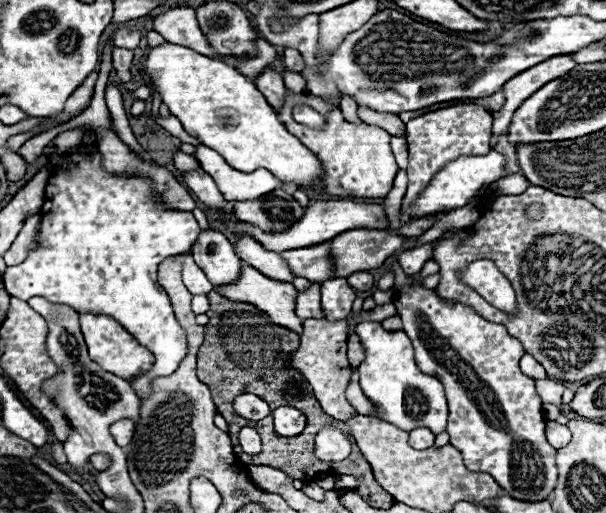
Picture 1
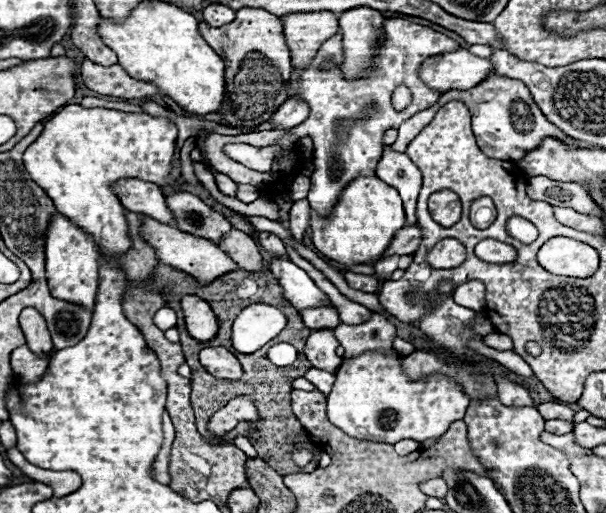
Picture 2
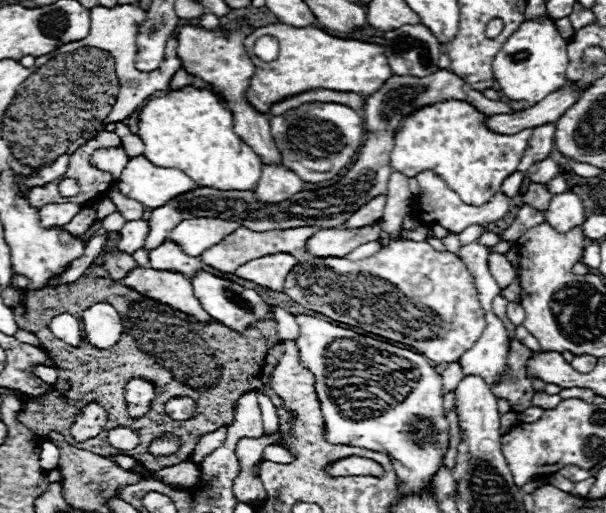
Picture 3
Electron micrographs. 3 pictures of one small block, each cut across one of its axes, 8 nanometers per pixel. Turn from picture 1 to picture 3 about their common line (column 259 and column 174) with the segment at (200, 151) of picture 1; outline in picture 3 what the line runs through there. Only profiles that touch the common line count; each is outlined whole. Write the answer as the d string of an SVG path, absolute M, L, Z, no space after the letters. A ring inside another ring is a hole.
M144 156L128 160L116 184L124 196L138 200L146 208L158 208L166 204L166 200L178 196L178 192L190 192L190 188L200 188L184 172L176 168L154 166Z

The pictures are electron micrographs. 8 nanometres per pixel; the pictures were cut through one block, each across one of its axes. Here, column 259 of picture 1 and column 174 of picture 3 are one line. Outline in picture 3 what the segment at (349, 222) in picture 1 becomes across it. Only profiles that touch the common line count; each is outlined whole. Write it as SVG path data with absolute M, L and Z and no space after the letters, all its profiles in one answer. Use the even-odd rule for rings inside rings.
M192 218L180 222L168 238L174 240L188 256L200 256L204 250L232 234L238 226L238 222L226 222L220 218Z

